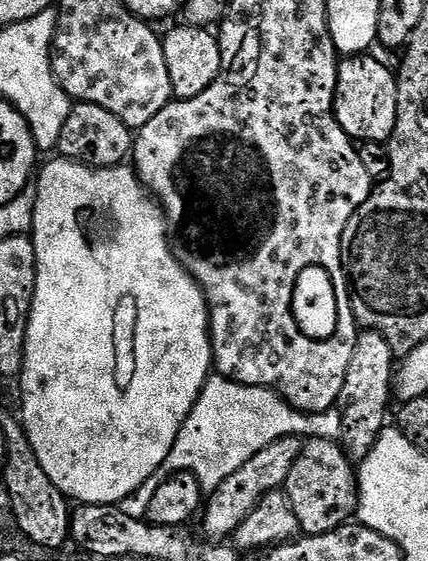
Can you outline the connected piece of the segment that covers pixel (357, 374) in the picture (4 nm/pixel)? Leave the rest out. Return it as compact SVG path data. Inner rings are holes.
M375 330L359 333L352 352L352 364L344 376L344 388L338 398L337 413L342 413L340 445L351 463L361 464L369 456L376 440L387 429L386 413L390 410L392 383L396 378L396 356L391 353L388 340Z

